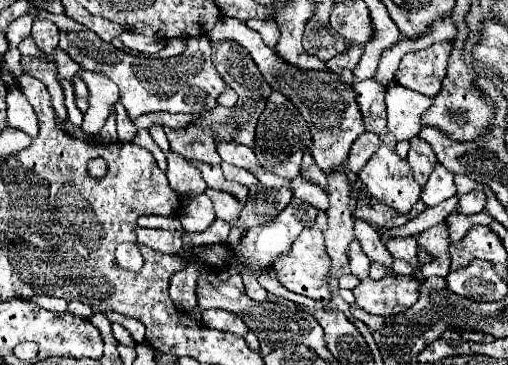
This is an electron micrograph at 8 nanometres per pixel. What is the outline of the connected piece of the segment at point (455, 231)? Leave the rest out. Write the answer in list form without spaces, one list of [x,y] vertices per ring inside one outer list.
[[[482,210],[480,214],[474,214],[474,216],[450,214],[450,216],[446,218],[446,226],[448,226],[448,234],[450,234],[450,244],[459,242],[472,226],[488,226],[491,222],[492,216],[490,216],[486,210]]]

